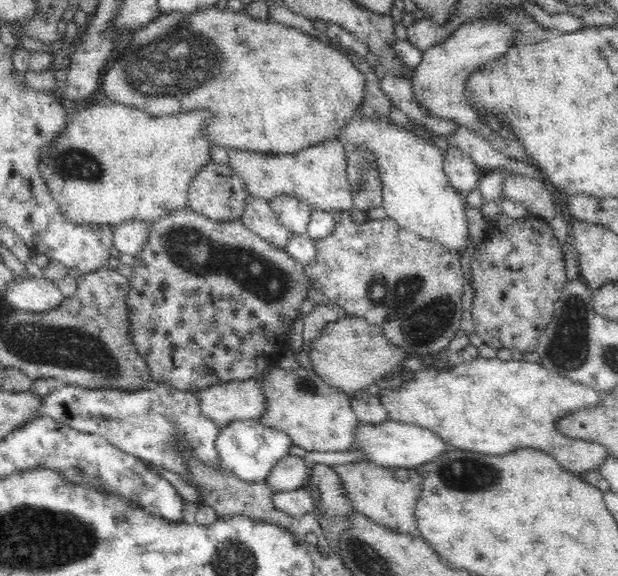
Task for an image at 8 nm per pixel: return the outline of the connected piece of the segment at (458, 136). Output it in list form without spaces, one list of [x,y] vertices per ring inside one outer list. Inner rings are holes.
[[[456,125],[456,130],[446,139],[449,148],[457,147],[468,155],[481,170],[505,169],[511,174],[541,178],[541,170],[519,160],[505,157],[492,146],[491,139],[485,139],[473,130]]]

